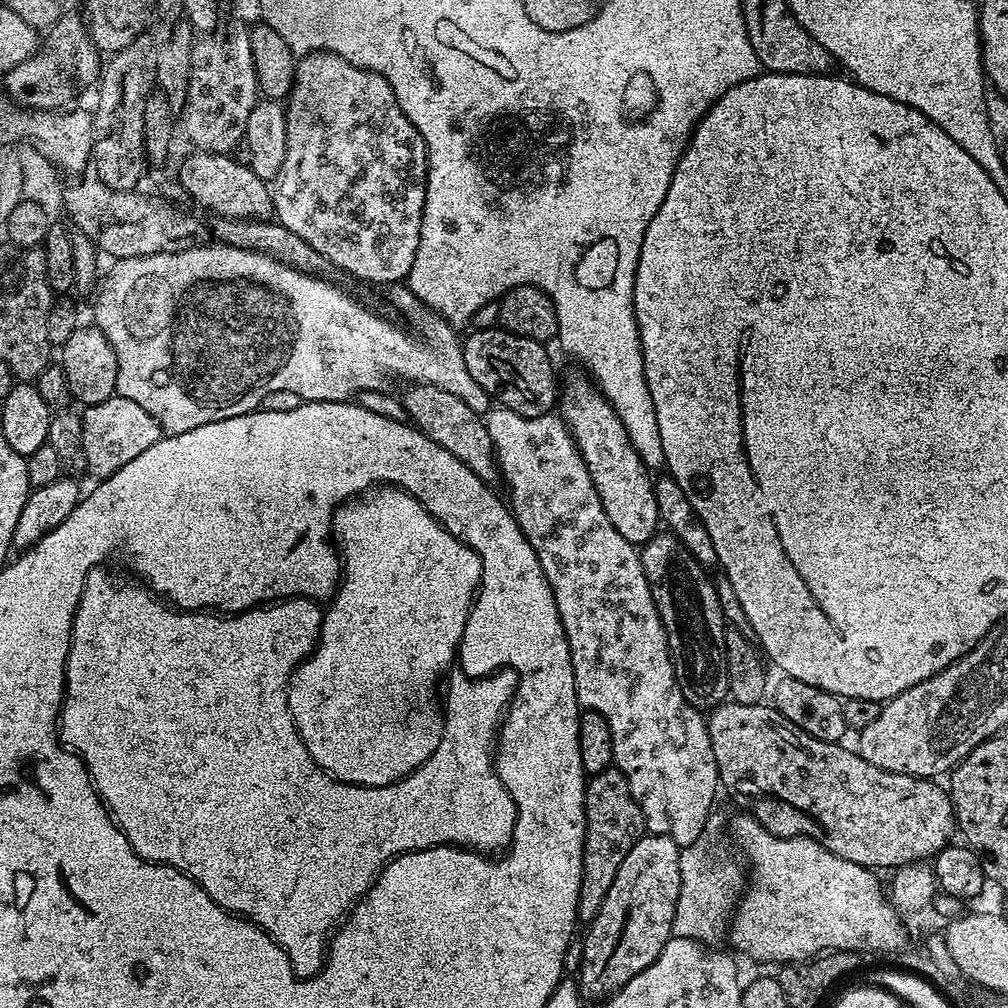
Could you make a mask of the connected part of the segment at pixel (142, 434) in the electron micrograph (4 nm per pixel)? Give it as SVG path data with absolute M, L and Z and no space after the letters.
M118 394L106 402L87 405L80 417L83 422L82 438L87 471L96 480L113 477L128 462L147 452L162 438L162 429L157 420L138 403Z

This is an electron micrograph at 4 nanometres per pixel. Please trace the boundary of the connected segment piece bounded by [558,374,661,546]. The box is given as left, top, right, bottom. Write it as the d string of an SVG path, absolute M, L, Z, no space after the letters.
M587 375L572 376L568 381L563 381L562 391L558 396L558 408L562 413L562 419L572 431L574 442L586 462L586 470L590 470L590 478L598 490L598 498L602 498L602 510L606 510L606 518L610 518L610 526L626 538L626 542L642 546L647 540L655 536L661 527L660 515L658 514L658 502L656 501L656 489L650 469L642 462L638 450L628 437L628 431L622 426L618 414L610 406L608 399L601 394L600 389Z

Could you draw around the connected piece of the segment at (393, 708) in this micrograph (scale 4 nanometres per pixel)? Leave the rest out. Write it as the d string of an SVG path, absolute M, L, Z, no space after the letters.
M380 486L359 498L341 504L336 509L336 515L332 517L332 534L342 557L342 579L327 605L329 608L324 612L320 641L316 643L316 649L292 671L292 677L288 679L288 709L307 752L316 764L344 784L377 788L408 776L416 768L420 768L438 748L444 729L444 713L441 697L436 697L436 687L439 684L441 687L442 677L453 667L457 659L460 639L466 630L466 622L472 613L474 597L480 586L482 562L480 555L470 545L459 540L453 532L449 532L445 525L439 524L424 509L422 502L395 486Z

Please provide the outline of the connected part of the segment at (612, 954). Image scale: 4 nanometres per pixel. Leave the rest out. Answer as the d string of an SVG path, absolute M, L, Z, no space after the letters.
M645 834L633 846L630 854L622 858L622 866L618 866L614 883L606 893L598 914L587 925L588 933L584 936L584 957L580 960L578 983L585 997L611 996L623 984L630 982L634 974L646 970L646 966L650 966L658 954L662 954L662 946L666 946L666 942L672 939L672 923L680 893L680 849L681 845L674 843L669 836Z

